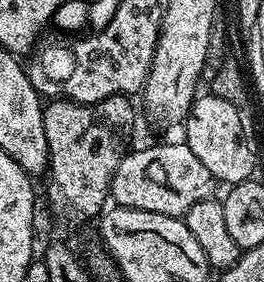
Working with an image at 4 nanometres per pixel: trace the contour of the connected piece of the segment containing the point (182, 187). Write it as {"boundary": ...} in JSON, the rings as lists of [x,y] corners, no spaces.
{"boundary":[[[185,141],[162,143],[159,147],[142,147],[122,156],[110,182],[110,199],[119,207],[144,209],[148,213],[164,213],[184,217],[196,201],[215,194],[216,180],[207,167],[188,149]]]}

